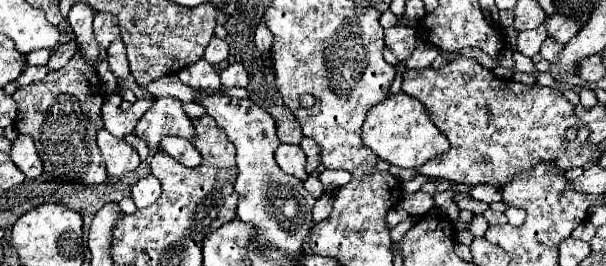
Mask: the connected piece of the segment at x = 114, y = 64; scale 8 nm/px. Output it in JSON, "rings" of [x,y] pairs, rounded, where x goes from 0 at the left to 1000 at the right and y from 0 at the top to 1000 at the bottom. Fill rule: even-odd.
{"rings":[[[191,147],[191,154],[178,177],[178,237],[182,237],[185,274],[188,274],[195,297],[208,297],[208,289],[215,282],[211,222],[208,222],[208,177],[205,177],[201,147]]]}

